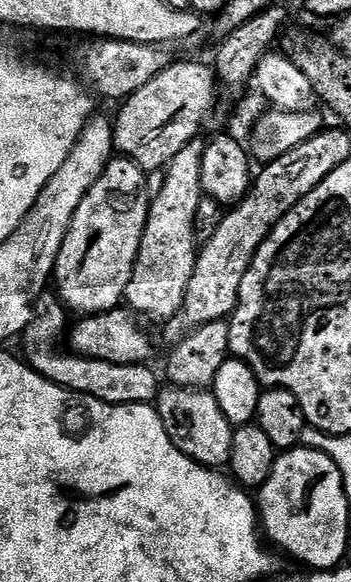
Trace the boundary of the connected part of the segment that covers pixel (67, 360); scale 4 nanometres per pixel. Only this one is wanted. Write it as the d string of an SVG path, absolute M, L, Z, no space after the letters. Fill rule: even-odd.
M47 291L35 303L35 315L29 327L21 335L23 353L28 365L45 379L57 383L74 393L101 399L106 405L145 405L154 402L161 392L161 384L147 365L114 365L94 361L88 357L76 357L70 351L59 353L59 336L69 329L68 310L54 292Z

